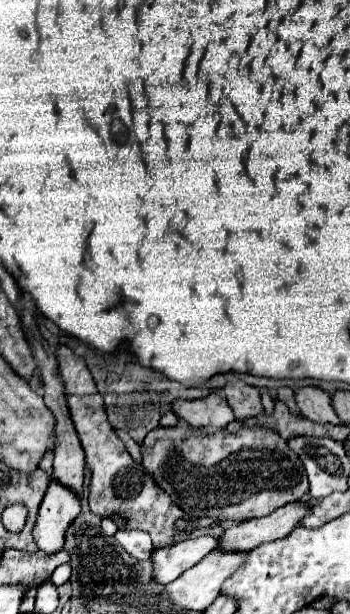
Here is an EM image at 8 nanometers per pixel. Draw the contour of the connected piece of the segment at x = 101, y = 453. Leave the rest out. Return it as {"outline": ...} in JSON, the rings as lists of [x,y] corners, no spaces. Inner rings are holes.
{"outline":[[[59,344],[57,362],[59,362],[59,374],[65,384],[69,414],[85,452],[85,464],[89,464],[91,468],[91,484],[89,484],[91,512],[113,518],[119,528],[135,528],[149,532],[155,548],[173,544],[173,536],[177,534],[173,530],[173,524],[179,516],[183,516],[183,512],[179,510],[179,506],[175,506],[169,494],[163,488],[155,486],[153,478],[129,456],[123,442],[107,422],[103,398],[95,388],[85,358],[77,356],[69,346]]]}

